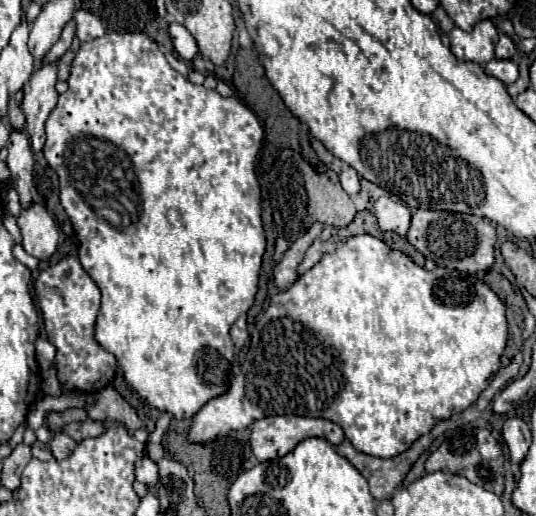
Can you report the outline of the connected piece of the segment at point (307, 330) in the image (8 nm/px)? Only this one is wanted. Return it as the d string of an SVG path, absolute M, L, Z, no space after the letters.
M358 234L348 238L336 252L324 254L318 264L314 264L306 274L302 274L288 292L280 292L270 298L270 306L258 316L254 330L250 334L250 344L246 350L246 358L242 362L240 374L236 374L228 386L228 390L222 396L216 396L208 400L208 404L202 406L202 410L194 416L192 428L188 430L188 440L192 442L210 442L216 436L224 436L230 430L244 430L252 422L276 416L276 414L300 414L300 416L312 416L312 418L326 418L334 424L338 424L346 438L354 444L356 450L376 456L376 458L392 458L400 452L404 452L420 434L426 434L438 420L450 418L456 412L466 410L488 386L488 380L496 370L500 368L500 356L506 348L506 306L500 302L500 298L476 276L448 270L436 266L434 270L426 270L418 264L414 264L406 254L390 250L382 240L370 236L370 234Z

